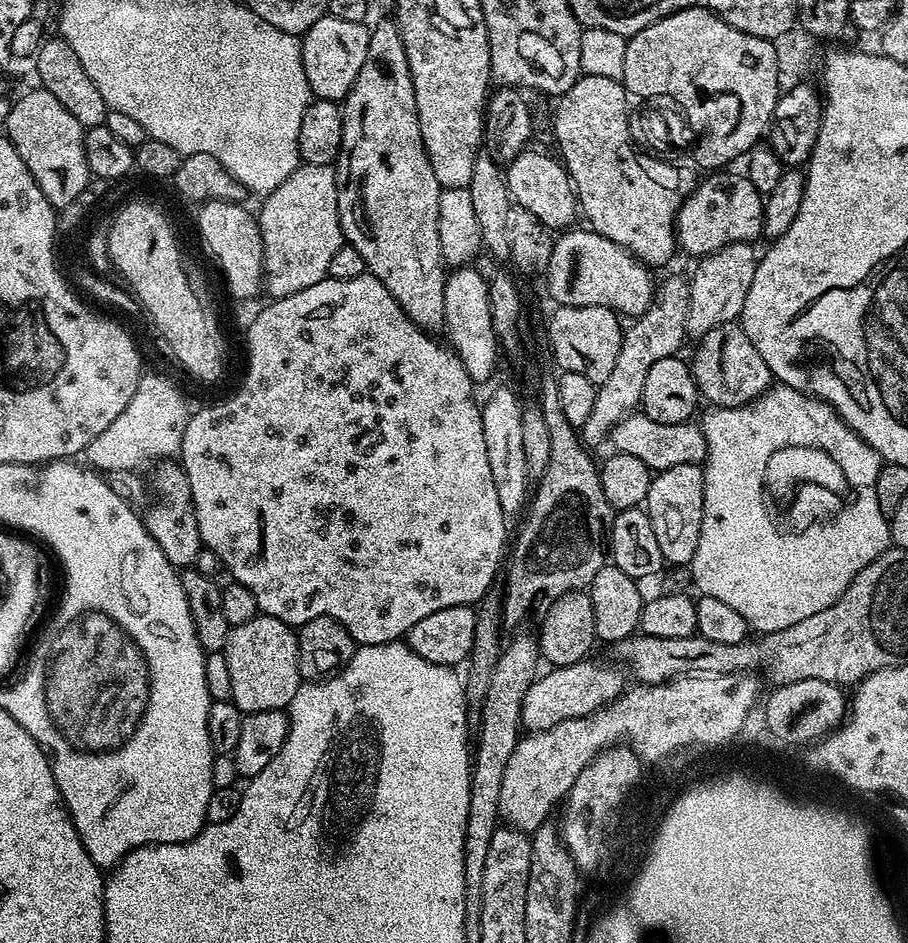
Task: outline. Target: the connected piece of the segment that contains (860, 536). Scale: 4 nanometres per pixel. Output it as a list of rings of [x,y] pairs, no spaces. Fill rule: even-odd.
[[[768,391],[764,392],[758,399],[753,400],[751,404],[742,404],[733,408],[718,408],[715,406],[705,407],[704,417],[698,420],[701,430],[704,432],[705,446],[708,447],[707,455],[702,461],[704,470],[704,505],[702,506],[702,526],[698,534],[698,550],[694,550],[694,558],[690,565],[691,583],[705,596],[718,598],[718,602],[723,602],[726,606],[733,607],[738,614],[746,618],[749,627],[757,633],[774,633],[785,629],[794,622],[801,621],[802,618],[808,618],[818,610],[828,609],[836,597],[841,596],[846,590],[846,586],[856,575],[861,572],[867,564],[874,562],[884,553],[880,548],[880,532],[872,528],[872,520],[876,520],[876,512],[880,508],[836,508],[836,487],[835,477],[829,473],[822,478],[812,479],[807,470],[797,472],[794,477],[786,480],[784,488],[774,490],[770,487],[766,478],[760,479],[758,476],[765,471],[768,461],[775,452],[783,451],[789,448],[812,447],[826,450],[831,458],[840,460],[840,440],[816,440],[816,412],[812,408],[768,408],[768,400],[772,400],[772,395]],[[812,520],[832,520],[825,526]]]

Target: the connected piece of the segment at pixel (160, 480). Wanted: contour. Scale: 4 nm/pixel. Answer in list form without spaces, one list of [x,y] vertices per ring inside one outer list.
[[[161,459],[156,466],[152,472],[152,484],[150,480],[151,491],[152,488],[156,491],[156,501],[149,506],[148,513],[143,513],[144,529],[150,534],[150,538],[154,538],[154,542],[158,542],[168,561],[177,569],[183,570],[195,565],[196,556],[202,549],[196,511],[190,494],[190,482],[188,475],[184,473],[183,463],[175,459]]]

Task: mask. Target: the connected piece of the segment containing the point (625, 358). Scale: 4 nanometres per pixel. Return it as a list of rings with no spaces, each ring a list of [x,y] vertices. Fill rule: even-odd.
[[[668,276],[664,281],[655,285],[652,293],[652,301],[648,309],[640,316],[635,317],[631,321],[632,324],[623,329],[620,338],[620,349],[618,350],[618,358],[614,358],[614,370],[610,370],[610,378],[606,378],[596,389],[596,397],[594,398],[594,408],[590,410],[589,417],[586,418],[582,425],[582,440],[585,445],[600,444],[609,439],[612,425],[620,419],[621,416],[631,413],[633,409],[641,403],[644,394],[644,379],[650,370],[650,366],[654,366],[654,362],[658,362],[658,358],[666,358],[667,356],[675,356],[681,350],[680,343],[684,340],[684,328],[688,321],[688,293],[690,284],[687,279],[684,280],[680,276]]]

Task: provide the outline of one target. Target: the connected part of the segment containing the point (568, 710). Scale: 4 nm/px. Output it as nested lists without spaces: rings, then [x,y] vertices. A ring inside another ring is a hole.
[[[585,658],[576,664],[556,666],[545,674],[537,675],[520,700],[518,720],[525,724],[528,732],[541,732],[550,726],[558,726],[558,722],[566,722],[570,718],[589,716],[598,708],[612,703],[621,692],[625,691],[625,673],[612,664],[591,664]]]

